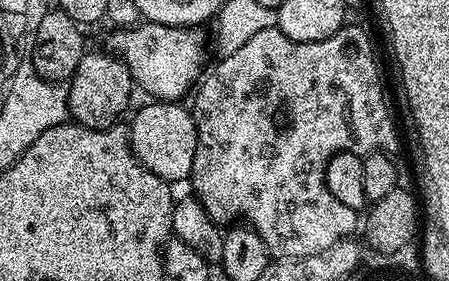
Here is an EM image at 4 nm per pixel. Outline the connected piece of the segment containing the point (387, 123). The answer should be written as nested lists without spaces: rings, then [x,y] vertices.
[[[345,24],[334,35],[321,41],[295,41],[285,35],[279,27],[258,31],[238,47],[238,51],[221,56],[216,66],[209,68],[201,76],[194,89],[194,96],[190,101],[194,127],[196,128],[196,150],[194,151],[194,167],[190,178],[191,192],[197,201],[206,207],[210,219],[221,227],[241,220],[240,213],[244,213],[243,220],[265,241],[269,254],[277,258],[305,257],[315,253],[327,253],[336,244],[332,241],[308,241],[308,217],[300,217],[300,181],[314,181],[324,179],[324,172],[328,160],[335,153],[359,153],[367,155],[377,151],[392,151],[398,137],[392,113],[388,110],[388,97],[384,94],[384,77],[380,74],[380,65],[376,62],[376,49],[372,46],[372,37],[360,25]]]

